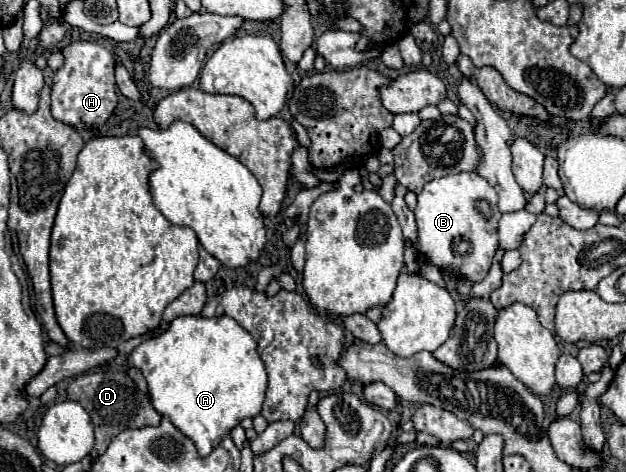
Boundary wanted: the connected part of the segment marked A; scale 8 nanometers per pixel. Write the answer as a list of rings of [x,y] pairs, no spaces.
[[[228,316],[174,318],[168,332],[136,346],[128,364],[142,370],[156,412],[188,436],[200,456],[208,456],[234,426],[260,412],[268,384],[254,338]]]

